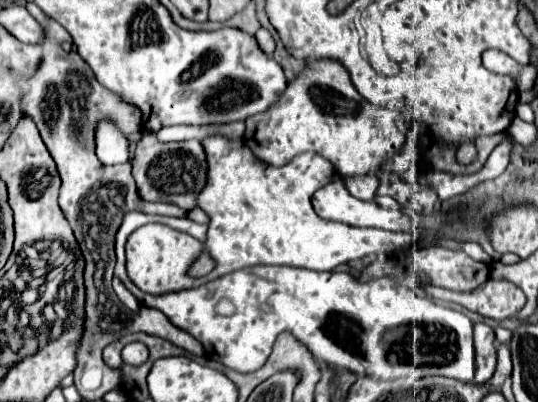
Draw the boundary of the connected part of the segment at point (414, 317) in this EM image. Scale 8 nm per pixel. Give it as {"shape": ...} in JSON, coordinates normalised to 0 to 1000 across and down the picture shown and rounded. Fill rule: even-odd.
{"shape":[[[257,525],[234,530],[216,585],[219,649],[212,674],[264,759],[301,774],[320,808],[368,843],[387,893],[394,888],[446,928],[468,928],[494,903],[513,833],[535,818],[572,858],[591,898],[639,913],[665,933],[691,933],[703,943],[825,933],[855,948],[881,948],[881,803],[862,779],[777,739],[762,714],[725,689],[665,704],[665,694],[647,679],[591,679],[532,659],[472,659],[405,689],[405,699],[387,699],[368,719],[338,719],[305,734],[264,729],[242,714],[245,699],[234,684],[230,609],[238,585],[271,555],[301,555],[353,580],[372,600],[383,595],[387,565],[335,540],[271,535]],[[409,744],[424,744],[439,764],[435,784],[416,789],[401,774]]]}

